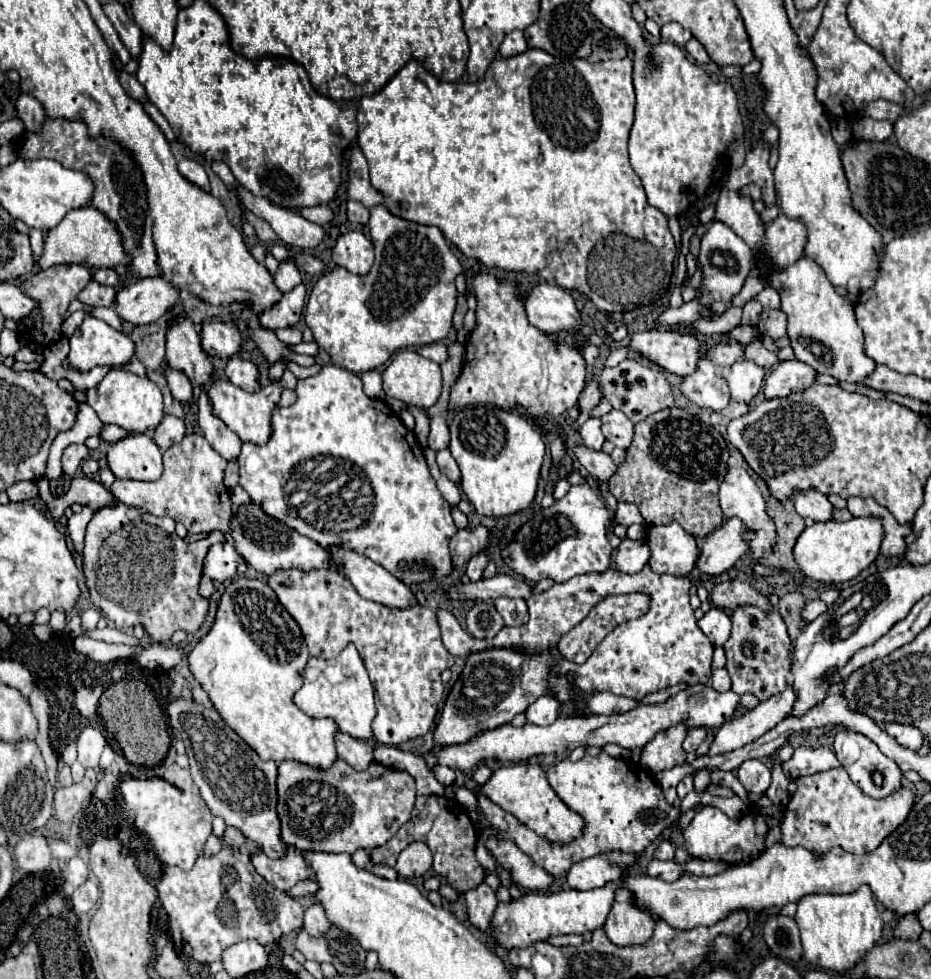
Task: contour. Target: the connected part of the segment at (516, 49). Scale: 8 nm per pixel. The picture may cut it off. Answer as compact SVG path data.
M514 30L514 32L510 32L510 34L504 38L504 42L502 42L502 46L500 46L500 54L502 54L504 58L510 58L510 56L516 56L516 54L522 54L526 48L528 48L528 46L526 46L524 32L522 32L522 30Z

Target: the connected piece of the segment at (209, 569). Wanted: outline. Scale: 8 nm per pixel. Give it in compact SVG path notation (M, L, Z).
M220 542L210 546L208 554L204 556L204 568L202 574L212 578L214 582L226 582L236 576L236 564L240 556L230 542Z

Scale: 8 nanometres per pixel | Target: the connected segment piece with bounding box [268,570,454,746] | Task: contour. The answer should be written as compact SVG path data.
M336 570L276 572L268 576L268 584L300 624L310 656L336 658L348 642L358 648L376 690L378 714L372 722L372 732L380 744L396 746L424 736L432 728L438 706L444 702L440 672L454 664L454 656L442 644L434 610L424 606L392 610L370 602Z

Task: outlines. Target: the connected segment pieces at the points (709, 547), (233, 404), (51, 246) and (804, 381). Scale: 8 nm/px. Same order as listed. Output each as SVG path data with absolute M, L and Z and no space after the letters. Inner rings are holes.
M740 518L726 520L726 524L706 538L696 566L710 576L720 576L730 570L748 550L744 532L746 528Z
M286 370L284 376L278 380L278 382L272 382L264 388L260 388L258 392L250 394L238 386L234 386L232 382L224 382L224 380L214 380L210 386L208 386L208 398L210 398L210 404L214 408L214 414L224 420L224 424L236 432L240 436L242 442L250 442L250 444L258 444L258 446L264 446L268 440L270 440L270 434L272 434L272 410L278 406L278 400L280 400L280 392L284 388L296 388L296 376Z
M84 206L68 212L64 220L46 234L44 238L44 254L38 260L42 270L54 264L84 264L86 268L116 268L130 266L132 256L124 250L124 238L118 232L116 224L106 218L98 208Z
M790 360L780 362L766 378L764 378L764 396L766 398L782 398L792 392L800 392L808 388L816 380L816 372L808 368L808 364Z

